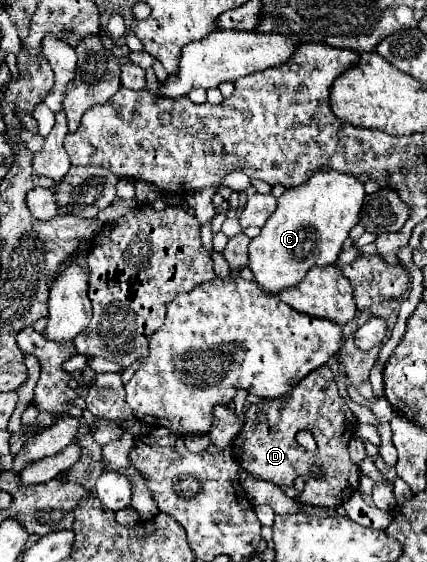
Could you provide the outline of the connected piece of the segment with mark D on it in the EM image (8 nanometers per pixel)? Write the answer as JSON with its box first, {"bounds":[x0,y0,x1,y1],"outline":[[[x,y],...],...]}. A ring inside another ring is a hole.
{"bounds":[231,366,361,508],"outline":[[[323,366],[317,368],[317,372],[305,376],[305,380],[301,380],[301,384],[297,384],[297,388],[289,392],[289,396],[281,396],[281,400],[263,400],[259,404],[249,406],[249,410],[245,412],[245,424],[231,444],[231,452],[237,464],[255,478],[271,480],[283,486],[293,486],[293,480],[301,476],[305,480],[305,486],[309,486],[309,492],[301,496],[305,504],[337,508],[347,498],[351,498],[351,494],[357,492],[359,488],[361,472],[347,452],[347,444],[355,428],[357,428],[355,414],[349,410],[347,402],[339,396],[335,376],[327,366]],[[259,412],[267,414],[265,424],[257,422]],[[299,430],[313,432],[317,452],[311,454],[297,444],[295,434]],[[313,462],[325,468],[325,476],[321,480],[309,478],[311,474],[307,470]]]}

